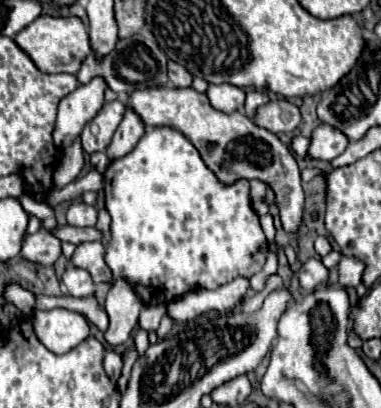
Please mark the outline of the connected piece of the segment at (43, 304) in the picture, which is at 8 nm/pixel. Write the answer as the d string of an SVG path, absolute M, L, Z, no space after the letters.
M61 296L61 298L35 298L35 310L53 310L53 308L65 308L83 314L89 322L93 322L101 332L107 330L109 318L103 308L99 308L97 300L93 296L89 298L75 298Z

